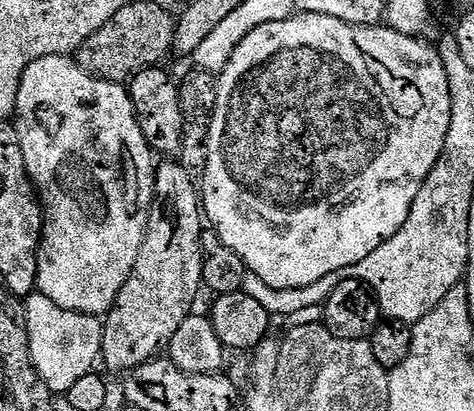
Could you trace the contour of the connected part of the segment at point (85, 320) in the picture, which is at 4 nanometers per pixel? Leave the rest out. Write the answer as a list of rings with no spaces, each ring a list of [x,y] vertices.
[[[34,292],[26,298],[27,330],[29,331],[29,351],[33,355],[35,370],[41,375],[41,379],[51,389],[52,394],[65,395],[77,379],[82,379],[87,373],[96,368],[103,352],[103,321],[98,316],[90,313],[78,313],[77,311],[65,311],[65,307],[57,307],[53,299],[49,299],[44,293]]]

